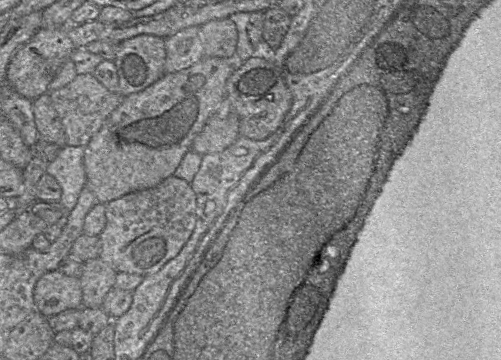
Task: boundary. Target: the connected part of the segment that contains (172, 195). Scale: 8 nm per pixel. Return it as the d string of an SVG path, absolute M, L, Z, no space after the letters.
M172 175L157 186L126 194L105 204L106 226L99 235L100 257L117 272L143 277L176 257L196 225L196 195L191 184Z

